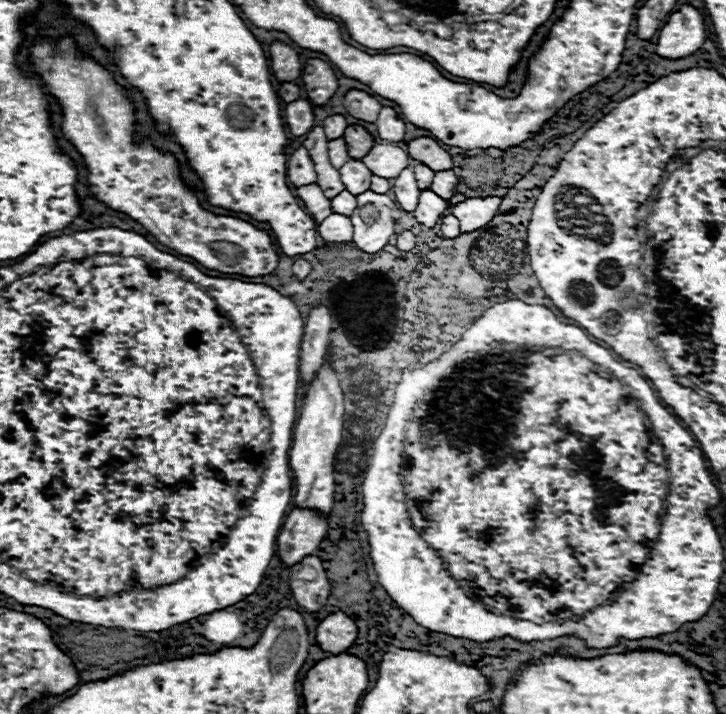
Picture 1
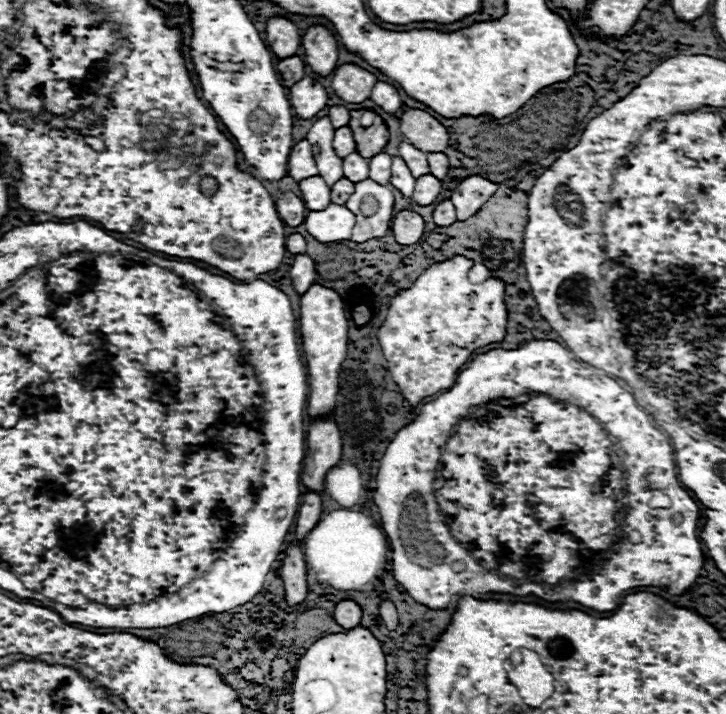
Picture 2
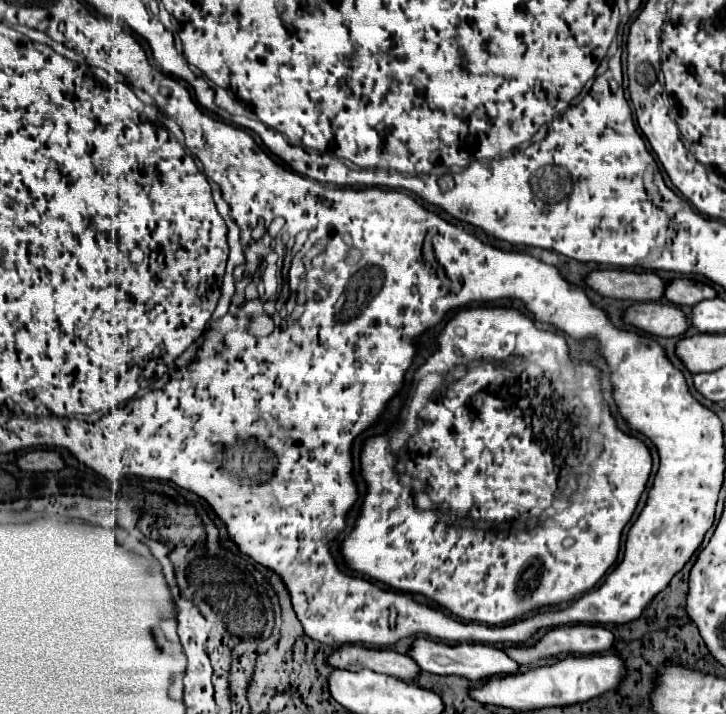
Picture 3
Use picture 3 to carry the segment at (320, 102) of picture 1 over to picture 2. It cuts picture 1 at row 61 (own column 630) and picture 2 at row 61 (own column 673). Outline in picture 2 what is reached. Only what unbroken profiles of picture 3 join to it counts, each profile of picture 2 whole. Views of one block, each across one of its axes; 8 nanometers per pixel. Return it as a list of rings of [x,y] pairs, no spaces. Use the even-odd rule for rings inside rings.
[[[310,26],[302,36],[304,62],[320,76],[330,76],[336,70],[338,44],[332,32],[324,26]]]

